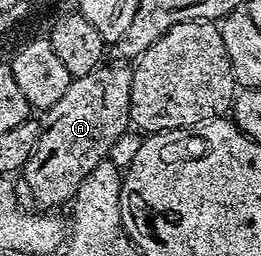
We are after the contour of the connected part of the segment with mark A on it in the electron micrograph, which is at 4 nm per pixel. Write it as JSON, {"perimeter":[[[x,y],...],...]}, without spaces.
{"perimeter":[[[102,63],[87,75],[72,78],[63,96],[50,109],[44,110],[37,142],[23,170],[25,185],[42,210],[56,210],[56,205],[68,206],[83,179],[110,156],[109,148],[117,137],[124,135],[125,128],[130,128],[132,74],[128,64]]]}

